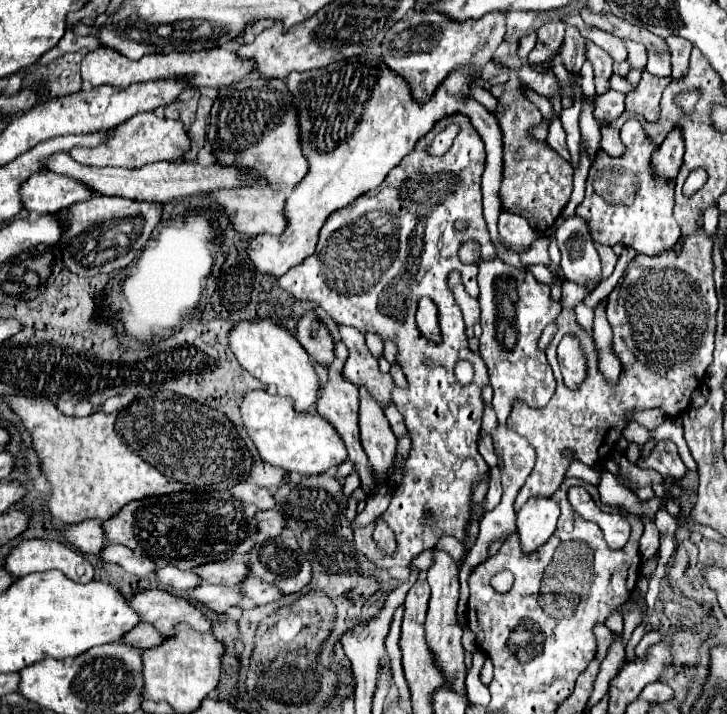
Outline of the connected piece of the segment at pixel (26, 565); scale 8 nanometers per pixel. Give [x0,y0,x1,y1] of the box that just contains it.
[4,540,94,584]

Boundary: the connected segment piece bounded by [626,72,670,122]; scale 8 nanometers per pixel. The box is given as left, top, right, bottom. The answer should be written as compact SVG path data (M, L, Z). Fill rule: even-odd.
M648 72L642 74L638 90L626 96L626 110L644 115L648 122L655 122L660 114L660 100L670 78L658 78Z

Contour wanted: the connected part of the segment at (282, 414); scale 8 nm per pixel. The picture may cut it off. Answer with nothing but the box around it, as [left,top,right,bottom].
[240,390,348,474]

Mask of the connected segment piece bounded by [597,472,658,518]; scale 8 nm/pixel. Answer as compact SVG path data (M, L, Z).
M602 472L602 480L597 487L601 497L601 501L608 506L622 506L624 510L632 512L632 514L648 514L648 516L656 516L658 510L658 499L654 497L650 502L638 502L637 496L634 496L628 488L624 488L622 484L614 478L614 474L610 472Z

